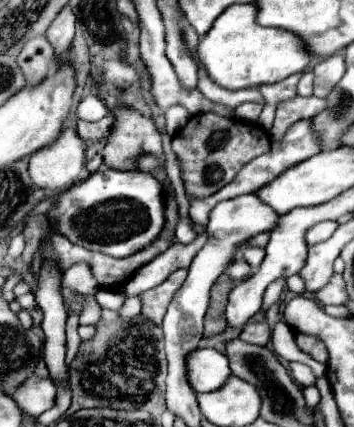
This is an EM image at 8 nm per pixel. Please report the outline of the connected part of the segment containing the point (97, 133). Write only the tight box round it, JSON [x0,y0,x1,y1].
[78,113,112,139]

